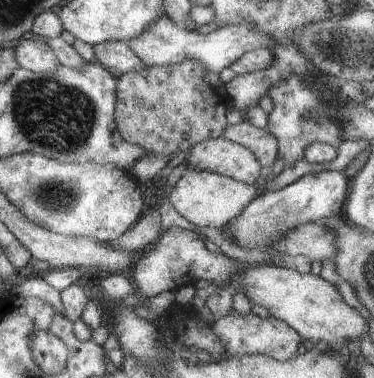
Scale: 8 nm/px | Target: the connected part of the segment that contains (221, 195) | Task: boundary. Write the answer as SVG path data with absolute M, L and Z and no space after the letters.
M191 168L181 175L173 191L167 196L167 200L185 220L192 224L197 224L203 229L206 227L221 229L237 218L257 194L259 194L258 184L245 184L222 174Z

